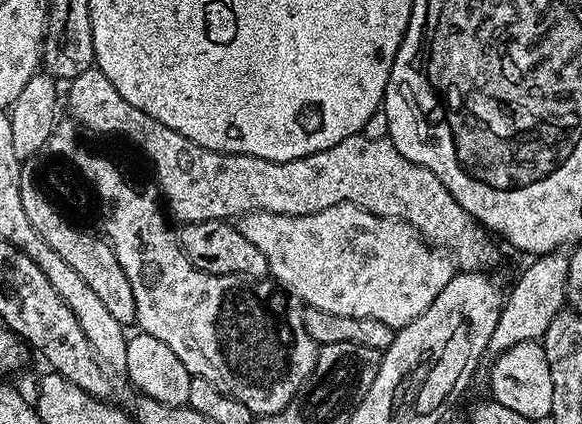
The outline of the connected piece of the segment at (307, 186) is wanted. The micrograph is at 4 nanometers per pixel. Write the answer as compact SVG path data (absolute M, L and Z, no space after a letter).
M90 67L81 77L70 80L68 91L65 91L65 107L71 110L74 122L80 128L88 127L91 131L100 131L103 135L124 135L132 139L147 154L151 167L155 170L155 179L167 198L165 207L172 216L179 218L180 224L200 223L210 219L224 221L234 220L250 211L268 211L278 215L312 215L321 213L321 209L329 209L333 205L352 203L374 215L383 215L387 219L400 219L418 231L432 247L442 249L464 271L486 272L499 259L499 251L495 248L496 240L492 232L482 223L477 222L469 212L458 203L453 193L431 171L422 167L409 157L401 157L399 150L391 144L390 138L369 139L360 133L353 137L345 137L337 145L329 149L321 149L321 153L313 153L309 157L301 157L297 161L265 161L261 157L248 155L223 155L220 151L210 151L189 137L181 137L181 133L173 133L169 125L161 125L161 121L153 121L149 113L141 113L134 105L129 105L117 89L113 89L113 81L105 77L99 68Z

